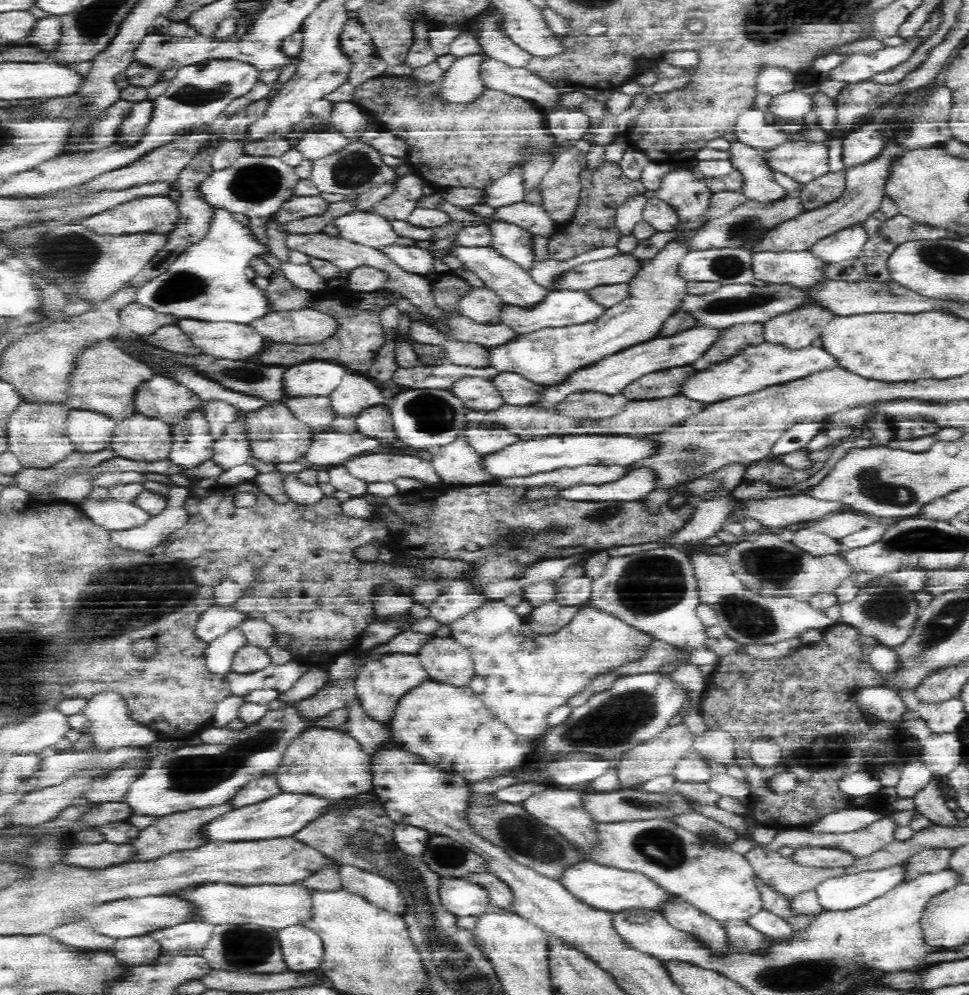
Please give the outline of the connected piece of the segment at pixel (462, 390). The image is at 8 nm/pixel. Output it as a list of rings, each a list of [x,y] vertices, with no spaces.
[[[468,377],[453,384],[450,390],[468,405],[468,409],[490,412],[506,404],[498,387],[491,380]]]

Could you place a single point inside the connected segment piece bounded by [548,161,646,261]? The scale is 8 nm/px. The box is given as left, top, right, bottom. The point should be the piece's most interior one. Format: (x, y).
(602, 190)

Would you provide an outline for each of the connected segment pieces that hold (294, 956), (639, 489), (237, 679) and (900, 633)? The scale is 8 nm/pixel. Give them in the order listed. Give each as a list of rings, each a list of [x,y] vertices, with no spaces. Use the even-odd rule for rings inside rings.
[[[305,925],[279,931],[279,939],[289,970],[315,971],[325,959],[323,938]]]
[[[634,466],[620,480],[606,484],[574,484],[574,486],[562,486],[558,488],[560,498],[566,500],[636,500],[644,499],[645,496],[657,489],[659,483],[659,470],[653,466]]]
[[[296,661],[286,664],[270,664],[269,667],[250,674],[230,673],[234,694],[248,694],[253,690],[274,689],[279,692],[290,690],[294,683],[307,671],[307,667]]]
[[[874,583],[868,588],[859,589],[850,602],[841,602],[841,618],[846,624],[861,629],[870,636],[877,636],[883,646],[895,649],[902,646],[912,636],[915,622],[920,615],[920,608],[914,601],[914,593],[906,591],[892,583]]]

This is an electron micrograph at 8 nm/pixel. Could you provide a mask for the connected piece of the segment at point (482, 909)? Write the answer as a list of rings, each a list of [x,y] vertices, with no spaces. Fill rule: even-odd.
[[[441,878],[441,904],[456,917],[478,916],[494,911],[490,891],[469,878]]]

